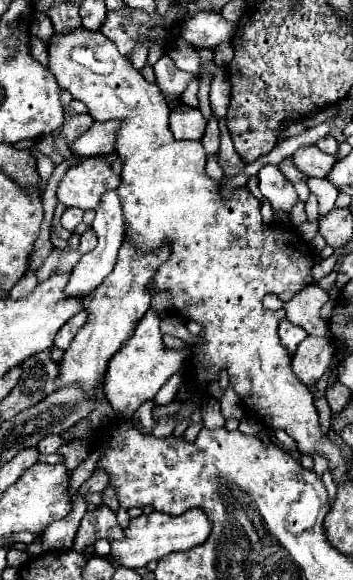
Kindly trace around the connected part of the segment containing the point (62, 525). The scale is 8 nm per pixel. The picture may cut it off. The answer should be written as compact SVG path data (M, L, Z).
M74 494L72 500L76 502L72 512L62 520L52 522L52 526L48 526L48 530L42 534L42 544L44 544L46 552L50 552L50 550L70 550L72 548L72 538L76 536L76 530L78 530L82 516L86 514L84 498L80 494Z

